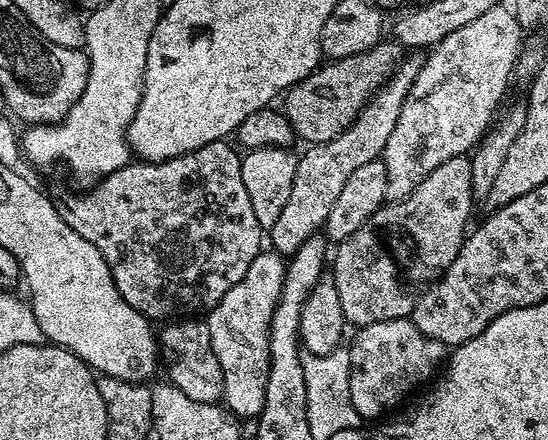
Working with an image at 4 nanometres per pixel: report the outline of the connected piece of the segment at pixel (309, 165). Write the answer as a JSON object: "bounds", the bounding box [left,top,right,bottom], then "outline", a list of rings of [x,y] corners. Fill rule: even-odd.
{"bounds":[269,55,423,256],"outline":[[[408,55],[396,67],[391,79],[371,97],[362,114],[344,132],[324,144],[310,145],[306,149],[308,152],[299,156],[297,174],[293,174],[293,190],[285,201],[277,222],[273,222],[269,230],[270,247],[280,256],[294,256],[297,250],[301,250],[301,246],[305,246],[307,239],[326,225],[329,210],[333,210],[333,205],[353,170],[365,166],[365,162],[373,162],[382,157],[389,142],[389,134],[393,134],[393,126],[397,126],[397,118],[401,118],[401,106],[405,106],[405,98],[423,68],[423,62],[422,55]]]}

